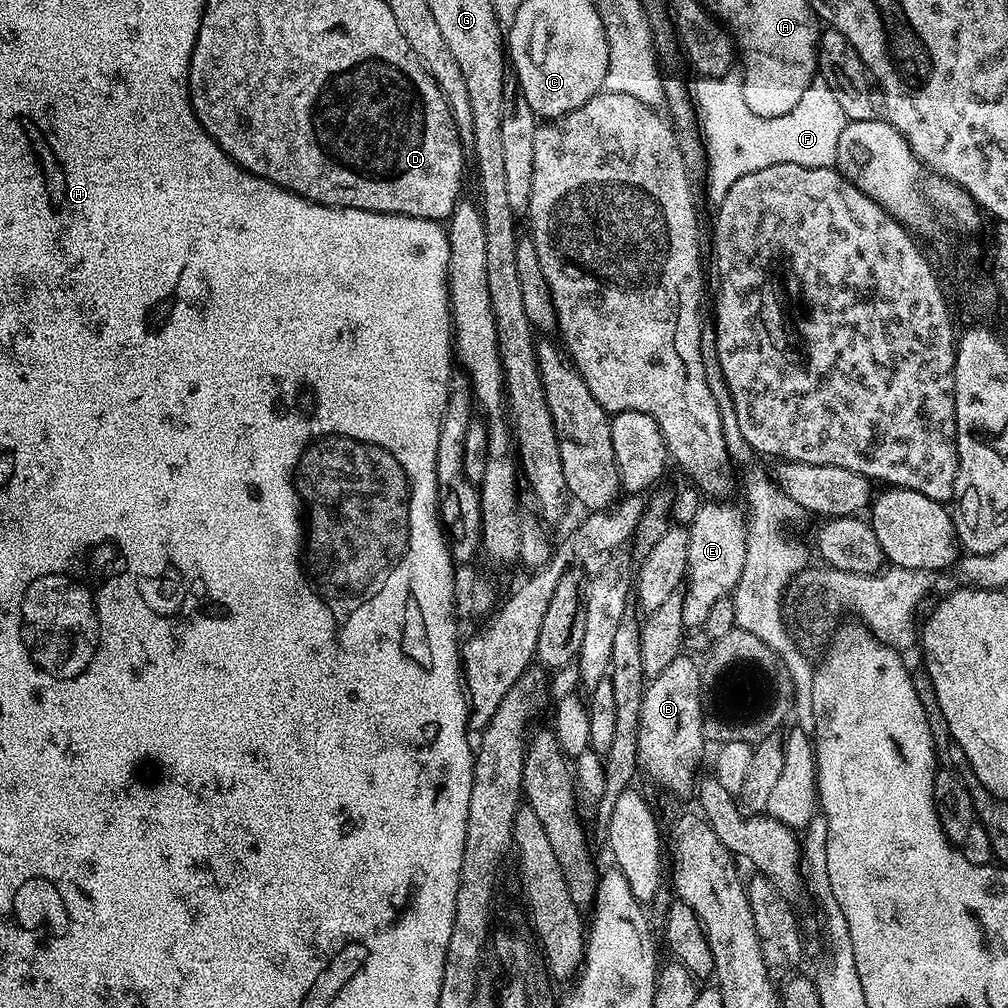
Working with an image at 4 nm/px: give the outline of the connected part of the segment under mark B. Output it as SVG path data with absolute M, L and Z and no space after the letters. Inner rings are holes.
M691 655L674 658L660 674L647 681L638 722L638 764L660 788L676 796L693 795L697 787L696 767L704 756L706 737L700 698L701 665Z

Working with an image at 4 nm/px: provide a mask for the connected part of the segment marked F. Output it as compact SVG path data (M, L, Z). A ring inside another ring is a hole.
M720 76L700 78L695 82L697 84L691 85L690 93L698 117L698 128L700 124L701 130L704 131L704 148L708 151L708 196L712 202L719 201L721 195L727 192L730 186L734 186L734 182L738 182L738 178L742 178L754 170L766 170L766 166L793 164L807 168L830 168L835 165L838 140L842 138L846 121L842 114L842 106L838 106L830 86L826 86L824 80L819 78L813 80L810 87L802 94L800 101L794 106L794 110L780 116L782 130L772 128L770 136L776 136L772 140L760 138L760 134L756 134L756 136L740 134L740 100L734 100L734 102L720 100L720 94L718 94L718 88L722 86Z

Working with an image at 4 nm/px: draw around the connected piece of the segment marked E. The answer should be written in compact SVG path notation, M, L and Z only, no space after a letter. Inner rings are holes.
M704 502L694 515L692 523L687 525L690 538L690 556L688 558L688 575L682 588L682 622L685 629L704 627L706 616L713 609L714 602L720 598L732 596L737 582L742 578L742 568L746 563L747 526L746 516L728 502Z

